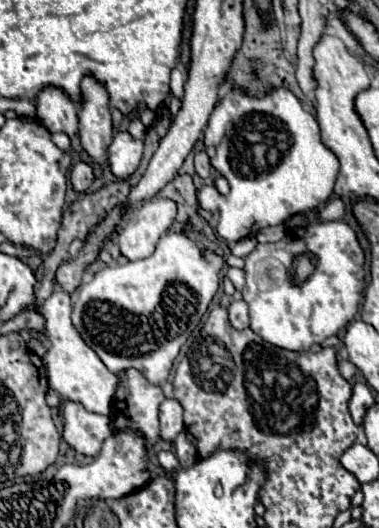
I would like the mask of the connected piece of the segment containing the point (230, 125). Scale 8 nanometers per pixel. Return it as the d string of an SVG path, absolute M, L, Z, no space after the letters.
M274 89L262 99L230 91L210 115L204 145L212 167L228 179L230 193L212 201L210 193L200 193L198 203L218 213L218 235L226 241L240 241L296 213L318 209L332 195L338 159L324 147L316 119L288 89Z

